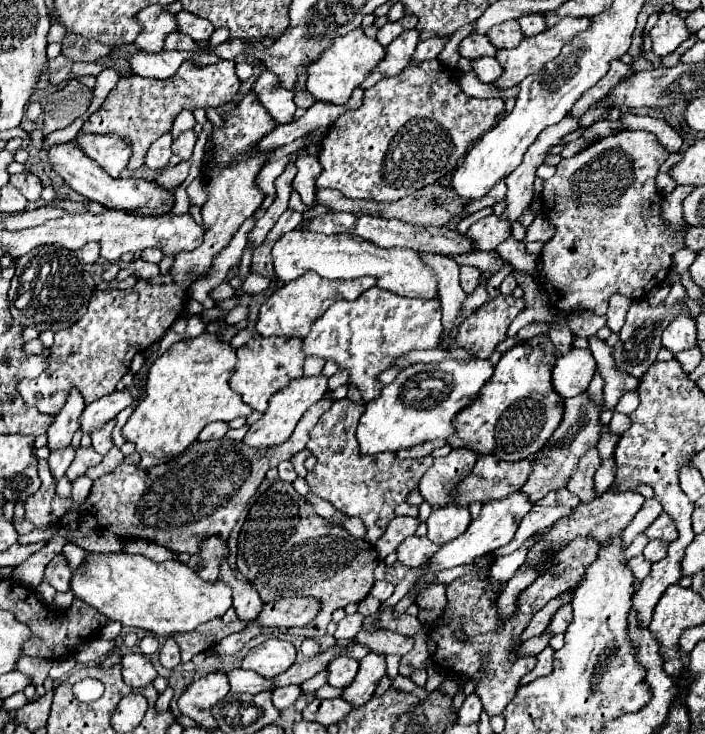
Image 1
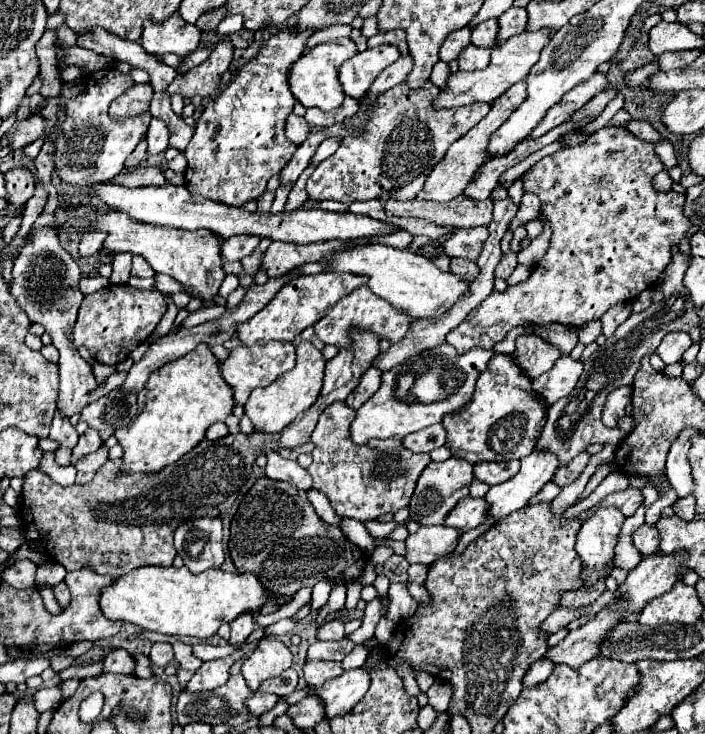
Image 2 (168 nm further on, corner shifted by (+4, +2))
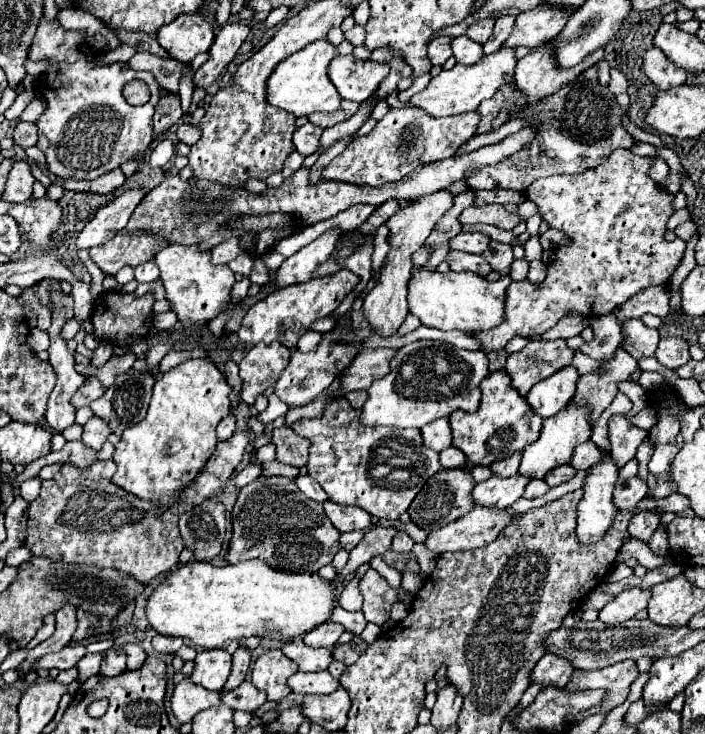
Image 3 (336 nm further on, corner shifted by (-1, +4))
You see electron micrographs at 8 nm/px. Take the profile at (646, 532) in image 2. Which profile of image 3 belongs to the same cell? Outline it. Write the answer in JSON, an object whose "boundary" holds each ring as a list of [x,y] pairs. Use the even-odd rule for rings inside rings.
{"boundary":[[[640,511],[640,513],[634,513],[634,517],[630,519],[630,523],[628,523],[628,533],[630,533],[634,539],[648,541],[648,539],[652,537],[652,533],[658,529],[658,523],[660,523],[660,517],[658,517],[656,513]]]}

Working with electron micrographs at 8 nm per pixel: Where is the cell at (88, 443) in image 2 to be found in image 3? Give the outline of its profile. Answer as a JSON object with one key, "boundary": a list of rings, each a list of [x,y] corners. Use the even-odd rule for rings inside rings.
{"boundary":[[[92,417],[86,421],[84,425],[84,433],[82,433],[82,441],[86,447],[90,449],[100,449],[102,443],[108,439],[110,435],[110,427],[108,427],[108,421],[102,421],[100,417]]]}

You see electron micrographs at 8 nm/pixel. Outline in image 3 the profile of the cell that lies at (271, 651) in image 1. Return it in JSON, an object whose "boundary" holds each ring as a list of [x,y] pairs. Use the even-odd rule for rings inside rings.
{"boundary":[[[270,649],[258,657],[252,669],[250,681],[266,693],[268,701],[282,701],[292,689],[288,687],[288,677],[298,671],[298,665],[284,657],[280,649]]]}

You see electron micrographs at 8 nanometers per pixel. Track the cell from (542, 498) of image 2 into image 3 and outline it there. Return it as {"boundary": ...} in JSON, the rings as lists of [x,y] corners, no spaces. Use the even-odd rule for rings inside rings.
{"boundary":[[[532,479],[532,481],[526,485],[526,491],[524,491],[522,497],[526,497],[526,499],[534,499],[534,497],[544,495],[548,489],[550,489],[550,487],[548,487],[542,479]]]}

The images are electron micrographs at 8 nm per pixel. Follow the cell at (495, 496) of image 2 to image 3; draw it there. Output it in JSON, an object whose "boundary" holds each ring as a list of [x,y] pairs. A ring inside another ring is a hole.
{"boundary":[[[570,403],[566,409],[562,409],[560,413],[544,419],[542,423],[542,431],[536,443],[528,445],[524,449],[522,455],[522,465],[520,465],[520,473],[532,473],[534,479],[542,479],[548,471],[552,471],[558,465],[564,465],[570,461],[572,451],[576,445],[588,441],[592,435],[592,425],[590,425],[590,409],[586,405],[576,405]]]}

